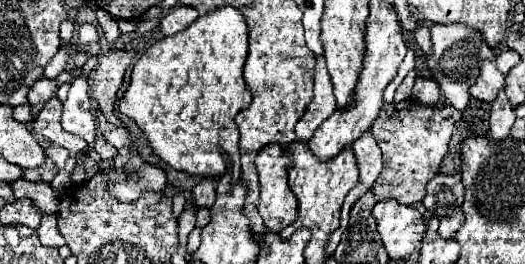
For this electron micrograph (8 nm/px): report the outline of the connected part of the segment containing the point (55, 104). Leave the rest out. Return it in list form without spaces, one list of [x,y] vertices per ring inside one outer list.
[[[52,95],[46,101],[46,105],[42,107],[42,111],[38,113],[38,117],[32,121],[32,127],[34,127],[36,135],[46,137],[48,141],[52,141],[72,153],[86,151],[88,143],[80,135],[64,131],[60,121],[62,121],[62,101],[56,95]]]

